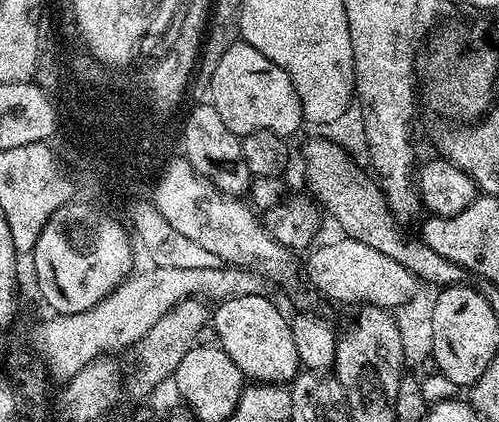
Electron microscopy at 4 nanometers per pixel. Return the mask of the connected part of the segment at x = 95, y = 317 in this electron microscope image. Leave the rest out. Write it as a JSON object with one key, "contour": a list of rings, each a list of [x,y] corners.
{"contour":[[[227,264],[220,268],[160,267],[159,270],[152,270],[152,274],[140,274],[140,278],[134,278],[129,274],[101,302],[94,304],[94,308],[77,314],[56,314],[48,316],[52,318],[42,319],[32,330],[30,350],[53,379],[67,380],[78,376],[78,372],[82,372],[82,368],[86,368],[95,358],[115,355],[115,350],[120,350],[123,346],[135,347],[136,342],[142,340],[142,336],[146,336],[146,332],[150,332],[150,328],[154,328],[154,324],[158,324],[158,320],[166,316],[166,312],[170,312],[170,308],[174,308],[182,300],[199,298],[209,304],[219,304],[226,300],[234,300],[238,296],[264,294],[264,286],[266,287],[265,279],[253,270],[243,270],[241,266]]]}

